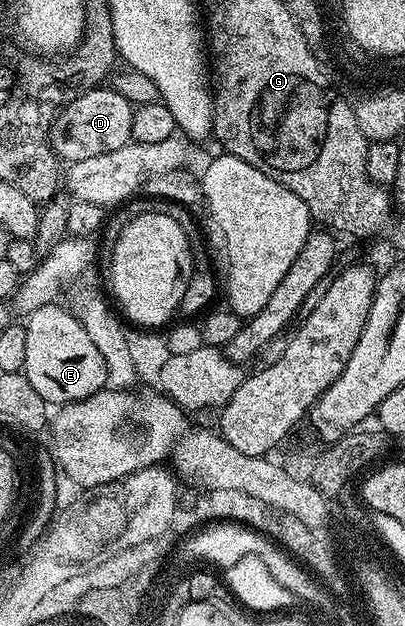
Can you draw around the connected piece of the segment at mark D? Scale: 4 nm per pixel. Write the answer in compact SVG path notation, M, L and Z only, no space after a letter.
M95 87L79 92L70 100L65 102L64 108L57 114L50 131L54 152L63 162L92 159L92 155L120 151L120 147L131 144L135 106L124 99L124 95L112 87Z

